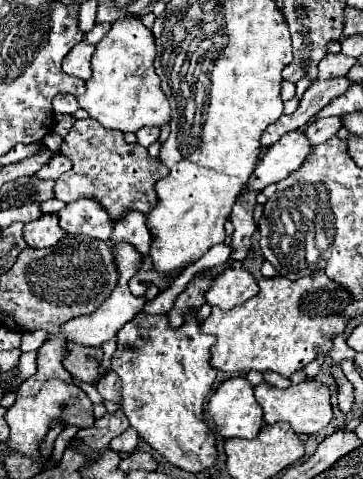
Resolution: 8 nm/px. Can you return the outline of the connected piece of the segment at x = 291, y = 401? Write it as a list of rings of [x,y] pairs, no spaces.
[[[307,379],[299,385],[291,385],[287,389],[277,389],[271,383],[261,383],[255,387],[255,397],[259,405],[263,407],[263,419],[265,423],[273,425],[279,421],[291,423],[291,427],[301,435],[313,435],[325,429],[333,417],[331,413],[331,391],[327,385]]]

